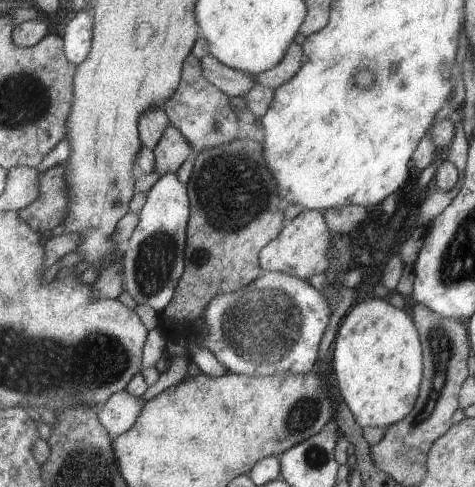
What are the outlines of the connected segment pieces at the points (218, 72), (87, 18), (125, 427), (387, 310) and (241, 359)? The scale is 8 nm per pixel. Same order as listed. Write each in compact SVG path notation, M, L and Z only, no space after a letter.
M209 54L200 59L200 68L212 86L230 97L242 97L256 85L254 75L229 68Z
M79 12L66 27L66 50L72 62L82 64L88 60L94 44L94 14Z
M122 390L114 394L114 397L104 405L101 412L102 424L110 430L115 440L133 429L145 408L145 402L143 397L134 397L128 391Z
M380 298L354 304L341 320L334 346L332 366L340 396L360 428L386 429L413 411L420 397L423 356L408 312Z
M270 271L262 278L250 282L242 290L220 294L208 306L204 313L204 328L196 340L196 346L204 346L222 366L233 374L250 376L287 376L288 374L306 374L318 360L318 344L330 320L329 299L321 291L313 288L306 280L282 272Z

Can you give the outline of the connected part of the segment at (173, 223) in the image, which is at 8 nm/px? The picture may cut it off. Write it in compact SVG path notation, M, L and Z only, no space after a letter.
M176 173L162 175L148 192L148 200L139 213L139 222L125 245L122 263L124 264L124 290L138 305L147 305L158 314L172 302L180 276L184 273L185 244L187 243L187 225L190 204L187 186L178 180Z

